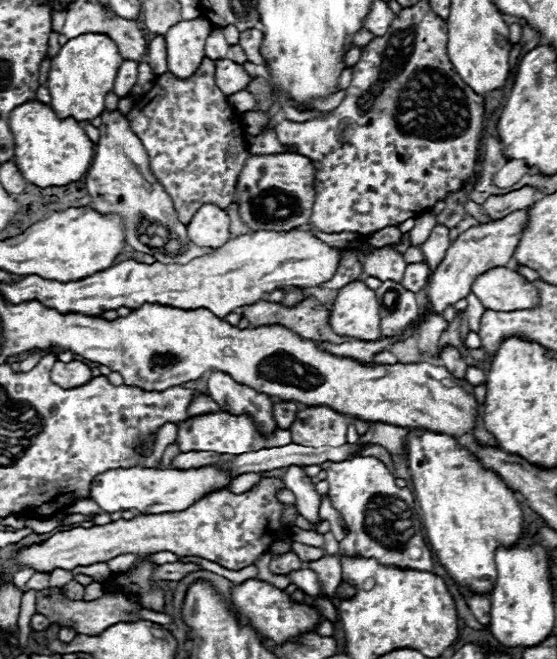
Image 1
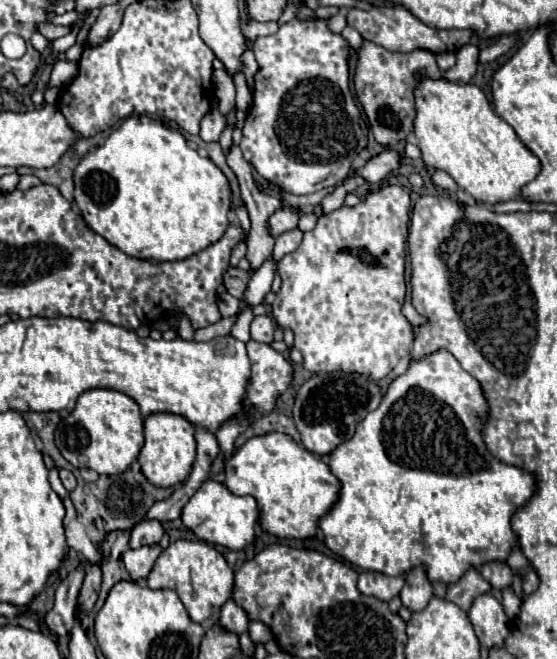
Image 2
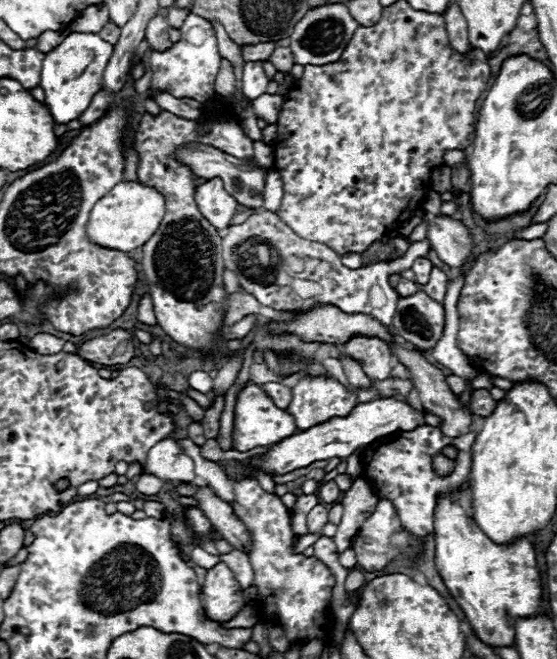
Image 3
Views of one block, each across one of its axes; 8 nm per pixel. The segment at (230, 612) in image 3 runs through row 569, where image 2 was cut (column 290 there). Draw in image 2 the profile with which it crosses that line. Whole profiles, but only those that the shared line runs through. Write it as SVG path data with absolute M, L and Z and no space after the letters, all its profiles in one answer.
M280 208L280 210L268 220L270 230L272 230L272 236L280 236L282 232L296 228L296 224L298 224L298 216L300 216L300 214L302 214L302 210L296 214L296 212L288 210L288 208Z

